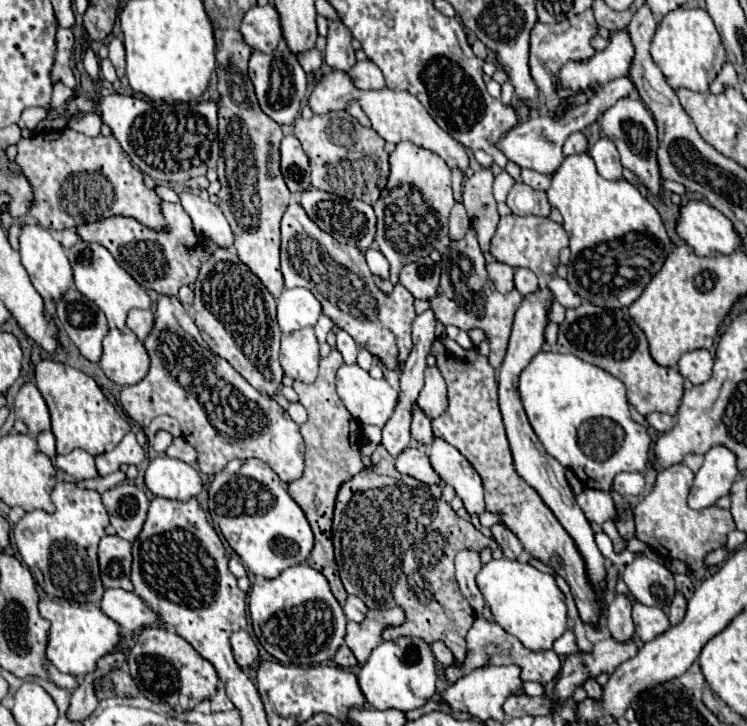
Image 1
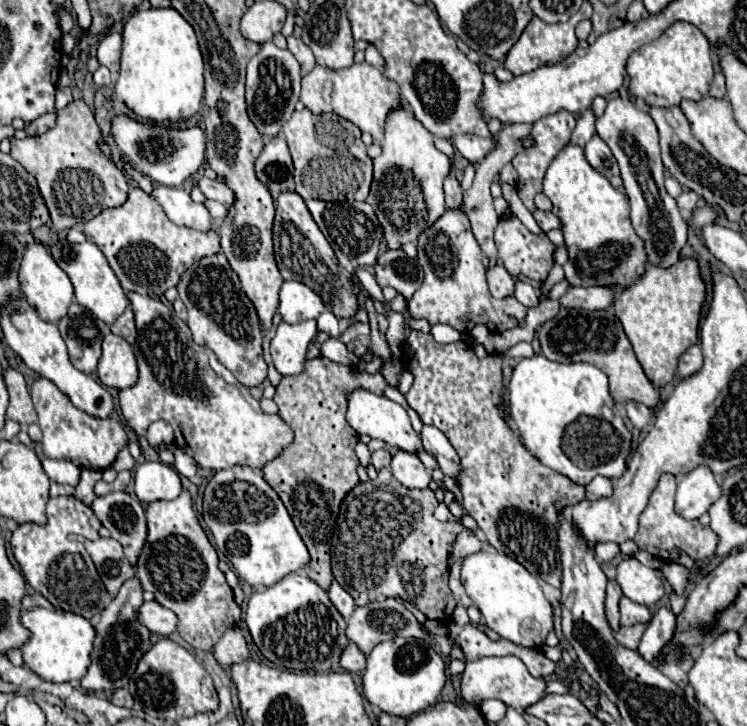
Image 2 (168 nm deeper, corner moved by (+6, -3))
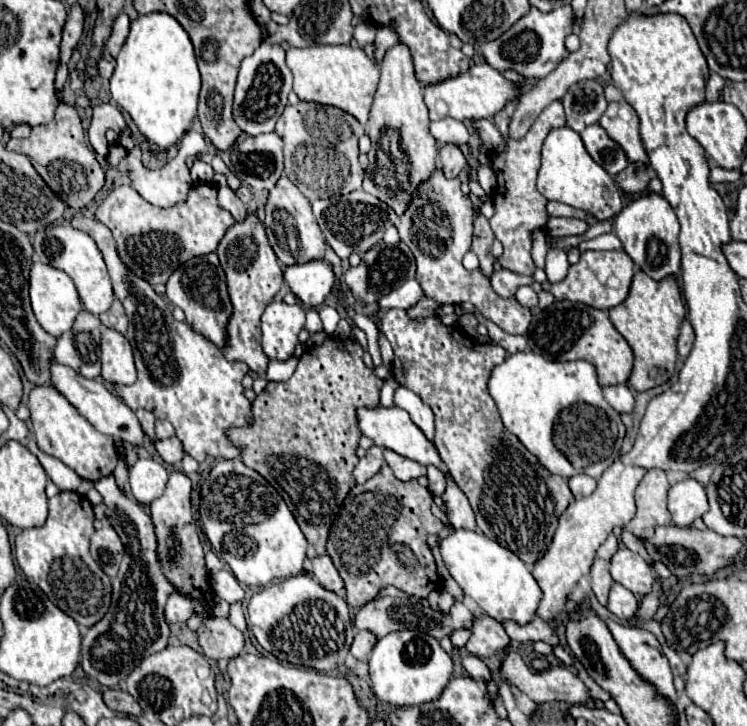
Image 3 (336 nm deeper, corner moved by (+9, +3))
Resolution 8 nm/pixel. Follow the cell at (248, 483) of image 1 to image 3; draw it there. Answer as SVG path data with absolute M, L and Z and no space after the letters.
M239 458L235 460L219 460L213 468L209 478L201 486L201 526L205 536L209 538L215 554L229 564L233 574L241 584L247 586L267 586L273 580L283 580L297 576L305 570L305 550L307 540L287 508L281 494L255 470L247 468Z

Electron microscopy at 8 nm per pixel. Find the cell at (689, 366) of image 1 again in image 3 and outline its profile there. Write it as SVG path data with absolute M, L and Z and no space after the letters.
M683 320L683 324L681 324L681 334L679 334L679 340L677 340L677 350L679 350L679 356L681 356L681 358L687 358L687 354L691 352L693 340L695 340L693 328L691 328L689 320Z

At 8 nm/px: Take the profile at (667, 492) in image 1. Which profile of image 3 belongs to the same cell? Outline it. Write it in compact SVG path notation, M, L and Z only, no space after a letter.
M647 470L635 490L637 514L625 524L625 530L637 538L651 538L655 526L671 524L671 514L667 510L667 490L669 482L663 470Z

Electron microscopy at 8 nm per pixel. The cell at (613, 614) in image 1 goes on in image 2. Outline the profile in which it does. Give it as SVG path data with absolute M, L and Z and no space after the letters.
M608 582L606 590L606 618L610 628L616 632L620 628L620 612L618 612L618 602L622 598L622 590L616 582Z

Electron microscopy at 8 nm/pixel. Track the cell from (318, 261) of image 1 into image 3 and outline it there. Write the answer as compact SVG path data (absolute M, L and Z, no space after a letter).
M281 176L277 180L277 184L273 186L273 190L269 192L265 214L267 214L265 216L265 230L267 230L269 244L283 266L307 262L311 258L323 258L325 238L315 222L315 216L311 212L311 204L287 176Z

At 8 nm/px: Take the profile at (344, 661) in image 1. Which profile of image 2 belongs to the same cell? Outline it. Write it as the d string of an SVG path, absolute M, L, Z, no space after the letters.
M348 644L340 656L340 666L346 672L360 672L366 666L366 656L362 656L362 652L358 652L356 644Z

